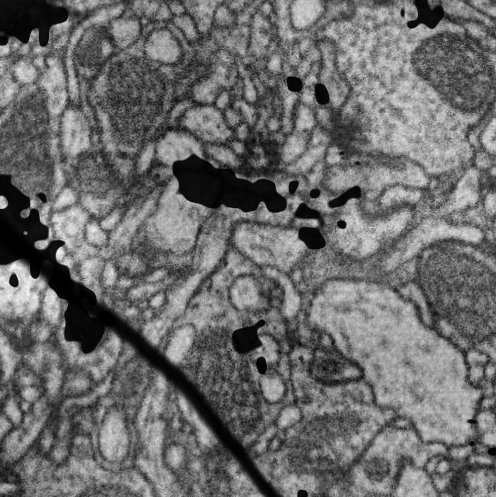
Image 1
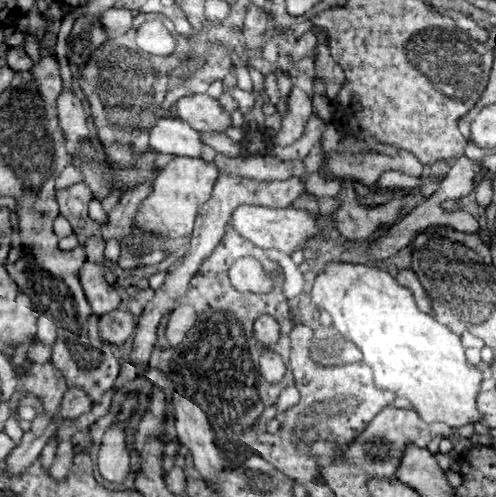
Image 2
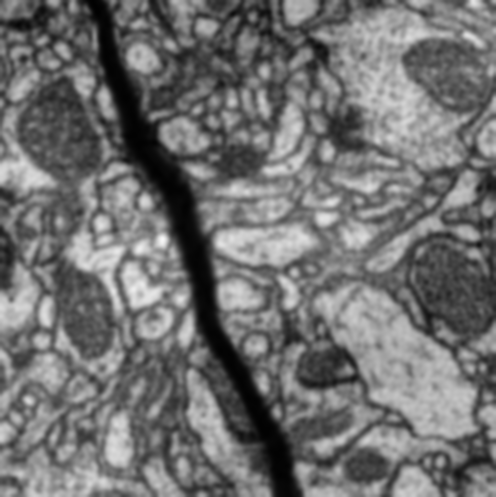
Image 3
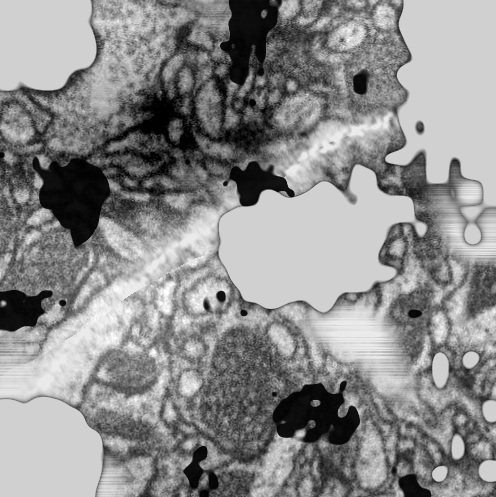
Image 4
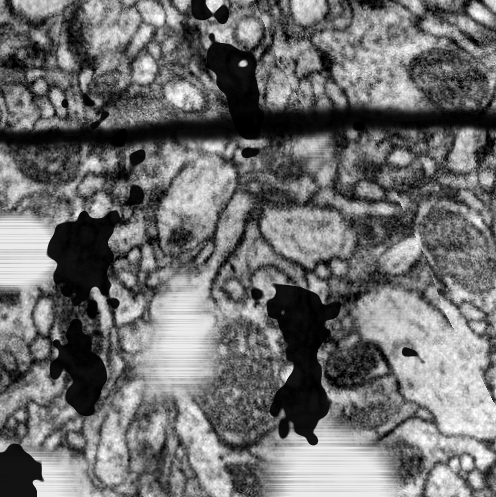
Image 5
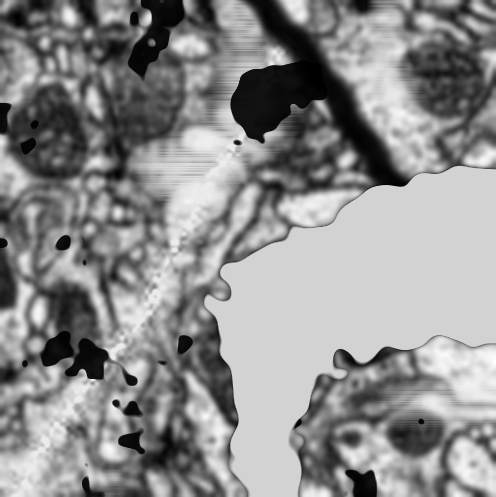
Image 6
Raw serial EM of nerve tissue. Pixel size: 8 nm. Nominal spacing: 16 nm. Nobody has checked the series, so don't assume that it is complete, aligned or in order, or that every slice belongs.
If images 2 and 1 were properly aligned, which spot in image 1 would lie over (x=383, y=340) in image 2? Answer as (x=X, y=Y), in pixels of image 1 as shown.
(x=385, y=358)

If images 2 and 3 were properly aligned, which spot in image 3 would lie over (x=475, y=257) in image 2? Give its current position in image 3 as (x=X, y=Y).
(x=475, y=270)

